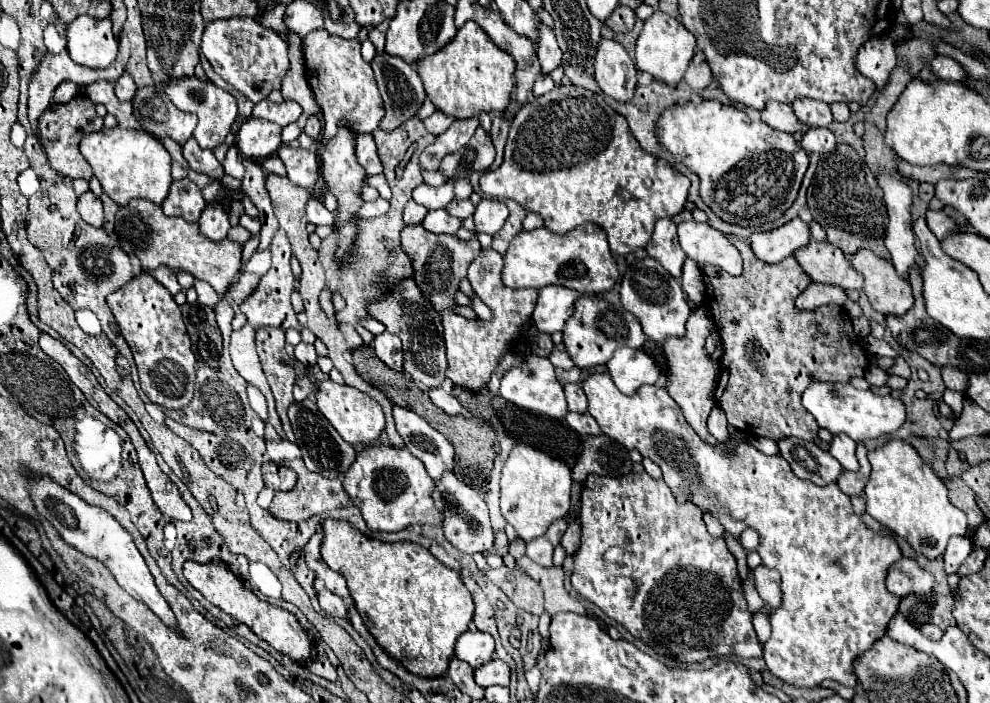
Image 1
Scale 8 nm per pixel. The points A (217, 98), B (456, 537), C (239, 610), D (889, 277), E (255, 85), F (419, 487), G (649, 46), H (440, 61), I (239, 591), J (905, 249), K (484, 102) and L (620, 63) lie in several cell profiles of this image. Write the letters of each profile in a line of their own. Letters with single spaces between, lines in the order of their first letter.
A
B
C I
D
E
F
G
H K
J
L

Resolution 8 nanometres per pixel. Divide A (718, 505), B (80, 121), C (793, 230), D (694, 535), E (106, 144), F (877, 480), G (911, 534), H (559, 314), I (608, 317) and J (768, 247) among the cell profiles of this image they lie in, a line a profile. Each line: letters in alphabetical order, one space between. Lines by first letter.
A
B
C J
D
E
F G
H
I

